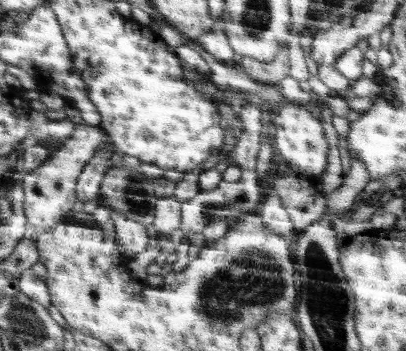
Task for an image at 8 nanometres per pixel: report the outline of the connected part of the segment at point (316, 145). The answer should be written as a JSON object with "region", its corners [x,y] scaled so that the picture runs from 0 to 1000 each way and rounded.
{"region":[[[700,293],[670,328],[667,348],[680,356],[672,425],[697,447],[697,462],[722,487],[776,499],[796,493],[805,470],[805,402],[796,390],[791,345],[766,333],[766,316],[751,316],[751,302]]]}

